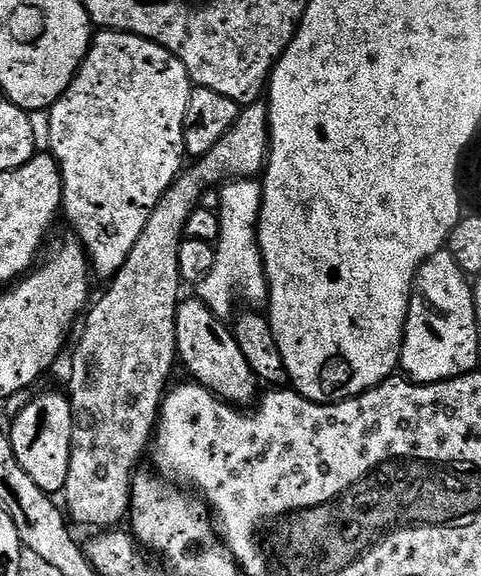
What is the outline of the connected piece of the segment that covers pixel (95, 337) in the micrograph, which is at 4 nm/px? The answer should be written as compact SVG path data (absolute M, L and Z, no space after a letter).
M263 103L242 106L237 123L233 123L225 139L221 139L221 143L217 143L213 151L198 158L192 164L195 165L192 169L184 168L167 188L165 195L149 215L149 223L145 223L145 231L141 231L141 239L133 243L129 259L125 259L123 266L115 272L104 288L108 289L104 291L103 298L90 306L85 317L87 326L83 329L83 338L71 357L69 400L73 415L73 439L69 455L69 475L65 479L61 494L62 500L67 500L65 512L76 526L88 525L91 531L110 531L128 520L131 512L131 479L140 468L139 460L142 459L143 452L146 449L148 452L152 444L163 398L169 389L167 380L171 377L171 368L177 365L175 320L181 300L178 249L185 240L185 223L189 223L189 215L193 215L193 211L200 208L202 201L199 200L202 199L207 185L219 187L236 179L258 178L267 164L270 143L268 106Z

